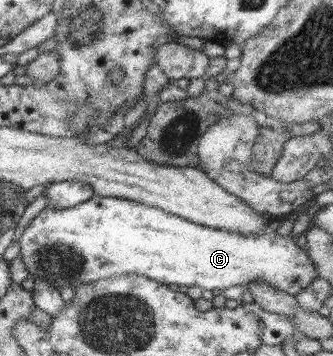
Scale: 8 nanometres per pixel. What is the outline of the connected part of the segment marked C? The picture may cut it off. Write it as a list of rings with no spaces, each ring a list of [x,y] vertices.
[[[92,195],[86,201],[66,209],[45,206],[25,228],[18,242],[20,259],[30,277],[46,280],[46,284],[50,283],[56,291],[66,286],[74,289],[80,281],[92,282],[122,274],[138,274],[164,285],[174,283],[177,286],[201,287],[206,291],[222,291],[234,285],[245,289],[246,283],[260,281],[294,296],[316,278],[314,264],[306,250],[299,249],[290,235],[281,237],[270,230],[255,235],[239,235],[209,229],[161,209],[118,197]]]

